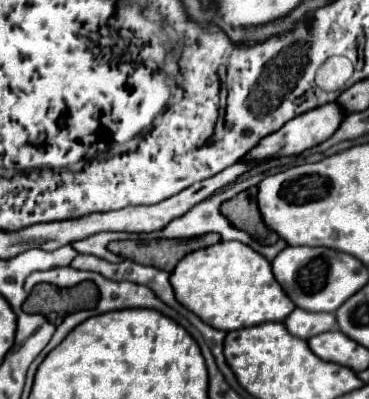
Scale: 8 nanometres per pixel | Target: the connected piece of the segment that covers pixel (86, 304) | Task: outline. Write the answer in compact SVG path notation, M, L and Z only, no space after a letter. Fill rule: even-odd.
M80 282L74 288L56 288L54 284L36 284L26 298L22 310L44 314L52 324L60 324L64 316L96 306L98 286L94 282Z

